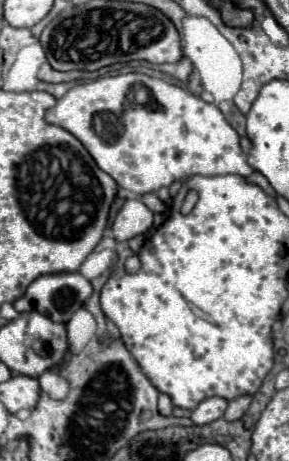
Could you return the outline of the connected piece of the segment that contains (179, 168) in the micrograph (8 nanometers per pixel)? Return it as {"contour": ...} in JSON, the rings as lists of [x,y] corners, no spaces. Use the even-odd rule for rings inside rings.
{"contour":[[[141,73],[129,75],[115,75],[115,77],[101,77],[91,83],[75,85],[67,91],[63,99],[57,101],[53,109],[47,111],[47,123],[59,125],[71,135],[75,135],[89,155],[95,159],[97,167],[109,173],[121,189],[133,191],[135,195],[155,193],[161,187],[169,187],[173,181],[187,179],[191,175],[227,175],[235,173],[247,177],[253,169],[247,163],[245,153],[239,147],[237,131],[225,121],[221,111],[213,103],[205,103],[203,99],[189,95],[185,89],[169,85],[163,79],[147,77]],[[133,83],[141,83],[149,89],[151,99],[159,105],[153,109],[151,105],[139,105],[127,99],[127,91]]]}

